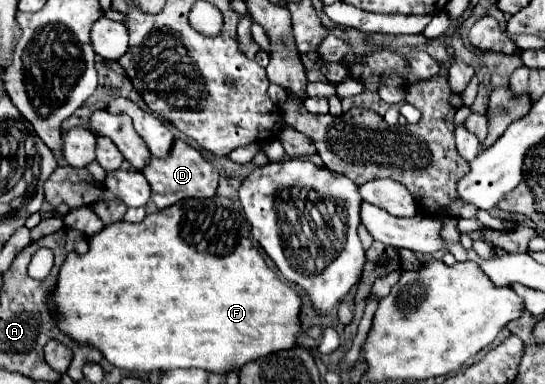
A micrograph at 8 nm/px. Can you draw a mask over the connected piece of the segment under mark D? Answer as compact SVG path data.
M175 139L171 151L165 157L151 155L145 167L141 169L141 173L147 177L151 185L151 201L159 209L169 207L185 197L213 197L217 189L217 181L219 181L217 169L209 161L205 161L195 147L187 145L181 139Z

